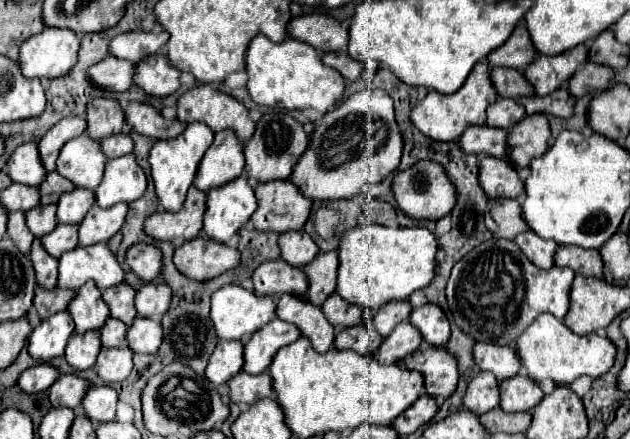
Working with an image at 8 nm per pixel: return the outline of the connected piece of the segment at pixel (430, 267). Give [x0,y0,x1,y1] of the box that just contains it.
[336,224,436,310]

